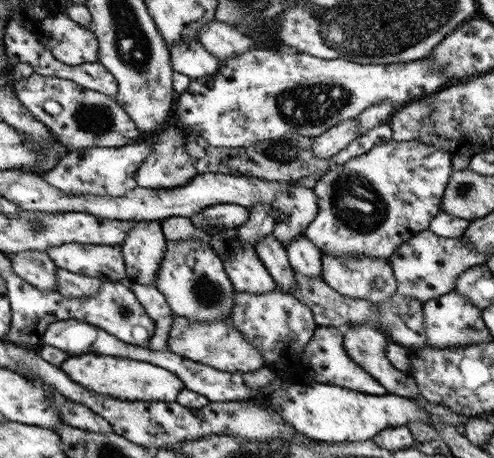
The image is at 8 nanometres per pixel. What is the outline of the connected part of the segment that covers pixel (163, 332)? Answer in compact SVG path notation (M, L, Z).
M128 283L128 289L135 295L136 301L143 307L147 316L155 323L154 333L144 347L147 350L167 351L167 335L173 314L165 297L153 285Z

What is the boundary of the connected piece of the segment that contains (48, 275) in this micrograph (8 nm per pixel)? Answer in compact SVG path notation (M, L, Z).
M20 250L6 254L13 272L42 292L56 291L56 264L43 252Z

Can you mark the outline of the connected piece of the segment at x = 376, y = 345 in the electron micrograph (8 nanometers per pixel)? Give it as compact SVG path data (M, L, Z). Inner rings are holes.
M352 324L345 327L346 329L341 331L341 344L347 356L357 366L360 366L367 374L370 374L388 393L405 398L411 395L419 395L413 378L408 376L406 372L393 368L391 363L386 359L385 351L389 340L383 332L379 332L379 330L368 327L367 325Z

